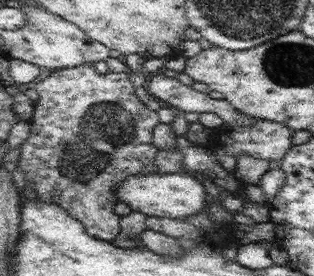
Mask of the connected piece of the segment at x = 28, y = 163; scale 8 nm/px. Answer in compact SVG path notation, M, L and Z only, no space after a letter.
M83 64L79 68L57 70L47 80L37 82L35 90L39 100L35 102L35 110L29 120L33 124L33 134L21 146L17 164L17 168L23 170L25 180L33 184L31 188L43 202L61 204L83 222L91 236L107 242L123 232L123 216L117 212L121 184L135 174L157 174L155 128L159 126L159 118L157 112L149 110L137 98L137 90L129 76L129 72L101 74L93 68L93 64Z

